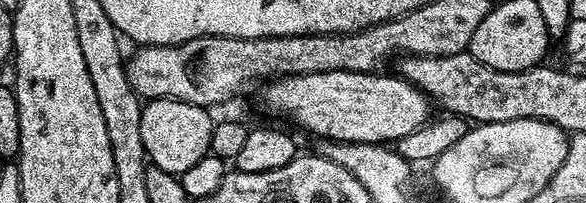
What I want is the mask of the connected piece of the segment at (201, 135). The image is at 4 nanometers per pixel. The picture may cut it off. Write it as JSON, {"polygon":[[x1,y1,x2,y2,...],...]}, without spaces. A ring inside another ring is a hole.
{"polygon":[[169,97,149,100,142,111,142,147,148,153,148,161,162,171,179,175,194,167,198,159,209,156,214,117,208,113,211,112,203,105]]}

